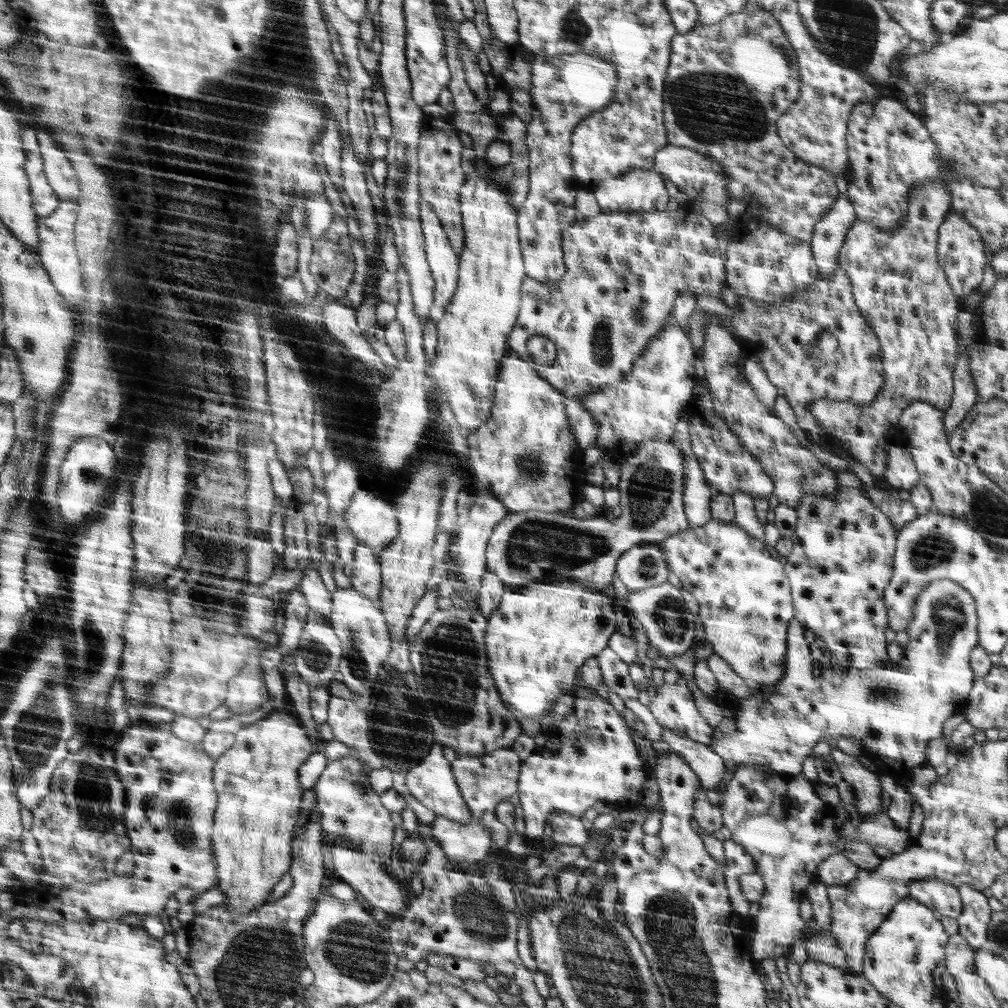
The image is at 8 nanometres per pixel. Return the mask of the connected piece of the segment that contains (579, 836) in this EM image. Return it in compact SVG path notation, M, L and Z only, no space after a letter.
M551 810L547 821L551 822L552 830L555 833L554 845L584 846L591 840L579 816L562 810Z

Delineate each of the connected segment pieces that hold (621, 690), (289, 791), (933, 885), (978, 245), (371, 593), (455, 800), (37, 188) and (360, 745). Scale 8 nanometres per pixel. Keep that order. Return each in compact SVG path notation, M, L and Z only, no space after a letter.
M608 646L595 657L600 665L603 683L614 694L618 694L622 700L638 698L639 691L633 688L633 682L629 675L629 664L622 662L620 657Z
M280 711L269 714L255 724L246 724L237 733L235 745L224 753L216 764L216 789L219 809L216 813L213 841L219 865L219 888L227 895L225 904L235 918L247 916L270 902L272 889L282 876L289 872L294 858L295 829L298 828L303 794L298 770L312 755L312 743L306 731L292 712Z
M925 878L911 882L909 894L914 900L933 911L940 912L942 916L956 918L963 912L959 887L952 886L952 883L940 878Z
M948 212L944 222L938 230L938 265L946 273L950 289L956 292L956 298L961 302L966 301L972 291L976 291L984 276L984 266L986 266L986 254L984 254L983 236L965 218L955 212Z
M359 542L354 551L350 586L371 601L379 601L381 593L381 563L376 552Z
M436 742L432 745L430 753L420 762L420 766L410 768L408 774L404 774L404 776L406 778L405 784L410 791L410 795L420 801L426 808L433 810L436 816L444 816L448 820L459 822L460 824L466 824L473 818L454 779L451 762L444 759L443 749L440 743Z
M22 128L24 148L28 151L27 173L31 178L35 209L41 218L51 217L59 209L61 198L45 171L45 160L34 128Z
M330 694L327 723L334 739L346 744L359 760L372 770L382 768L382 761L370 743L369 722L365 709L360 709L348 699Z

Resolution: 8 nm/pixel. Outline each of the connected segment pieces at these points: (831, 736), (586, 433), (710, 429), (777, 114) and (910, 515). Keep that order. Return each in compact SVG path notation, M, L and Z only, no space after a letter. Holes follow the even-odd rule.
M936 579L932 581L927 587L924 587L920 592L918 598L915 600L916 608L916 618L912 620L912 626L908 626L908 644L904 646L904 660L902 662L892 662L888 664L886 668L876 668L874 670L866 669L857 669L850 667L846 672L844 670L836 670L834 668L828 667L826 672L821 674L816 674L816 658L812 658L810 650L808 650L808 641L804 640L804 628L802 624L796 620L792 622L792 630L788 630L788 656L786 660L786 673L783 674L783 679L776 682L776 684L771 688L771 693L769 695L750 695L749 697L743 698L739 704L742 705L740 711L738 711L738 716L733 718L735 725L735 732L730 735L722 734L721 730L716 728L713 729L707 723L707 721L701 716L700 712L697 710L697 707L692 697L692 691L690 691L690 686L688 681L680 676L676 680L675 684L666 685L665 683L662 686L658 687L656 691L651 692L651 703L648 706L652 712L654 718L658 724L663 729L671 730L678 736L684 736L684 738L690 738L693 742L698 742L699 744L704 744L709 746L722 758L728 765L760 765L766 766L768 769L776 770L776 773L789 773L789 774L799 774L803 770L802 764L806 758L813 755L813 749L818 741L838 741L840 737L852 737L852 739L857 739L861 741L861 744L864 747L864 755L871 758L874 764L877 766L878 771L877 775L879 777L889 777L894 781L904 784L905 782L910 781L910 771L917 766L925 765L927 763L927 749L930 743L936 738L940 738L942 734L942 728L944 728L944 722L956 714L956 710L960 708L960 704L966 701L969 697L969 693L972 689L972 671L971 666L971 653L975 650L976 644L978 644L978 635L976 634L976 611L977 606L975 605L975 599L971 595L971 591L967 588L960 586L960 583L948 580L948 579Z
M567 398L565 401L565 410L568 412L569 422L572 424L572 432L576 434L577 442L582 449L587 449L597 439L598 421L577 400Z
M693 398L693 402L685 410L685 414L688 414L689 418L692 452L715 492L720 491L731 496L736 492L743 492L755 498L766 498L774 492L774 479L767 475L767 471L760 466L755 455L747 450L731 427L714 409L700 408L698 399Z
M743 9L724 18L718 24L697 25L688 33L681 34L678 32L674 35L663 90L663 117L668 142L670 145L687 146L692 150L699 151L701 155L706 154L723 166L725 178L727 178L727 190L730 190L731 193L731 197L725 206L729 220L724 226L736 230L738 226L744 225L747 221L760 220L783 230L784 234L791 235L793 238L810 242L816 223L824 216L824 213L831 209L834 201L840 198L840 178L837 178L836 174L832 174L830 170L824 170L823 166L814 166L812 163L804 162L799 155L795 155L789 148L786 148L784 143L777 141L776 122L783 114L786 114L790 105L797 101L800 87L801 82L796 54L794 54L794 50L790 46L790 41L784 36L780 23L767 10L761 9L750 13L750 11ZM746 36L758 36L758 42L756 44L746 44Z
M863 484L862 488L867 490L872 500L880 508L880 511L883 514L888 514L898 530L902 530L906 523L918 518L919 514L916 513L916 508L914 508L914 504L910 502L910 499L902 500L897 496L896 492L890 493L884 489L865 488Z

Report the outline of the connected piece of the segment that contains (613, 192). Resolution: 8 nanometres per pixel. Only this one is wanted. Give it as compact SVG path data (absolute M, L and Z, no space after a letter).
M653 168L632 169L620 176L600 181L594 188L594 194L602 211L611 212L650 212L651 210L666 210L668 204L668 191L664 187L663 176Z

